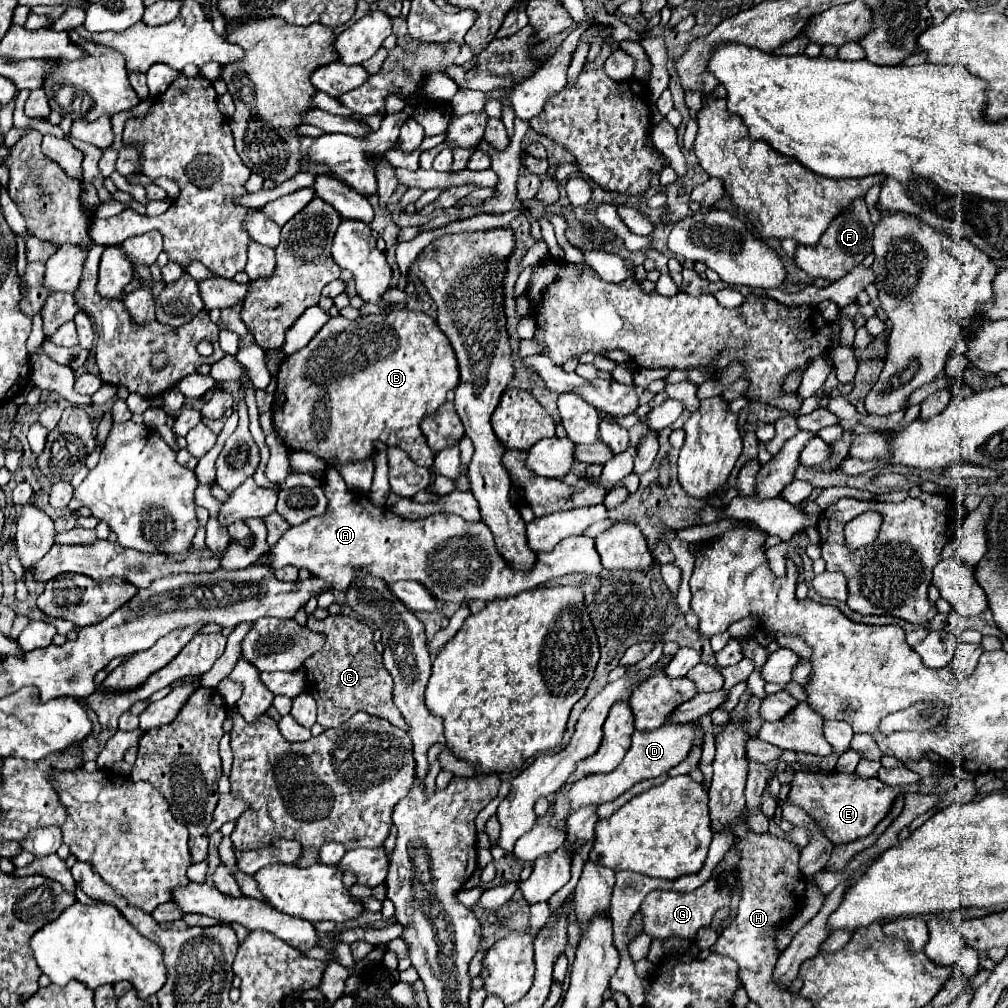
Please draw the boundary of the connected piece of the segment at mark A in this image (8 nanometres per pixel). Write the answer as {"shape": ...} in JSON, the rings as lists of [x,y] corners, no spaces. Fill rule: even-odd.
{"shape":[[[326,469],[326,485],[324,485],[324,495],[328,499],[326,513],[316,515],[314,519],[308,519],[306,523],[300,523],[296,527],[290,527],[276,543],[276,547],[270,547],[266,555],[260,555],[254,565],[268,565],[272,571],[278,571],[286,565],[294,565],[298,569],[308,569],[312,575],[328,581],[334,585],[336,591],[346,591],[356,577],[360,575],[374,575],[384,579],[386,583],[396,583],[396,581],[418,581],[422,583],[432,595],[446,603],[462,603],[468,599],[482,599],[482,601],[492,601],[492,599],[504,599],[518,595],[520,591],[534,589],[550,579],[568,575],[568,573],[588,573],[588,575],[598,575],[602,571],[600,557],[594,549],[594,539],[590,537],[570,537],[558,543],[554,551],[548,553],[536,553],[536,565],[530,571],[514,571],[502,555],[498,555],[498,549],[494,547],[494,539],[490,535],[490,529],[482,521],[466,521],[460,515],[454,513],[436,513],[428,515],[426,519],[404,519],[392,513],[386,507],[376,507],[370,503],[366,495],[354,495],[344,479],[338,475],[336,469]]]}

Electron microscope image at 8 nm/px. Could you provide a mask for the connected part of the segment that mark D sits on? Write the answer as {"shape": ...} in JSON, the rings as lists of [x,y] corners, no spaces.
{"shape":[[[666,723],[666,727],[654,729],[654,731],[634,731],[632,735],[632,747],[626,753],[624,761],[612,771],[604,775],[588,775],[582,781],[574,783],[572,789],[568,791],[568,799],[572,805],[572,811],[584,805],[600,805],[606,801],[614,801],[620,797],[624,791],[628,791],[632,785],[644,781],[644,779],[654,779],[660,777],[662,773],[670,771],[678,763],[682,763],[688,753],[692,751],[694,745],[704,743],[704,735],[698,735],[698,725],[696,723]]]}

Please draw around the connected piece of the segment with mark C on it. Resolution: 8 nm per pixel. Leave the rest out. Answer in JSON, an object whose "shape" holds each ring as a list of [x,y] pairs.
{"shape":[[[330,615],[324,621],[308,621],[310,631],[326,635],[322,651],[306,659],[308,693],[318,703],[318,723],[324,729],[346,723],[354,713],[364,711],[368,715],[390,721],[400,729],[408,729],[404,717],[392,703],[392,677],[386,671],[380,653],[372,643],[372,629],[356,617]]]}

